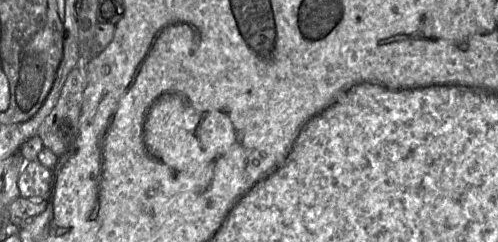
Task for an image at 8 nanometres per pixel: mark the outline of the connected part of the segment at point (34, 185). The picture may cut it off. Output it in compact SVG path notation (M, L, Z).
M38 161L26 162L18 178L20 196L46 199L51 188L52 171Z

